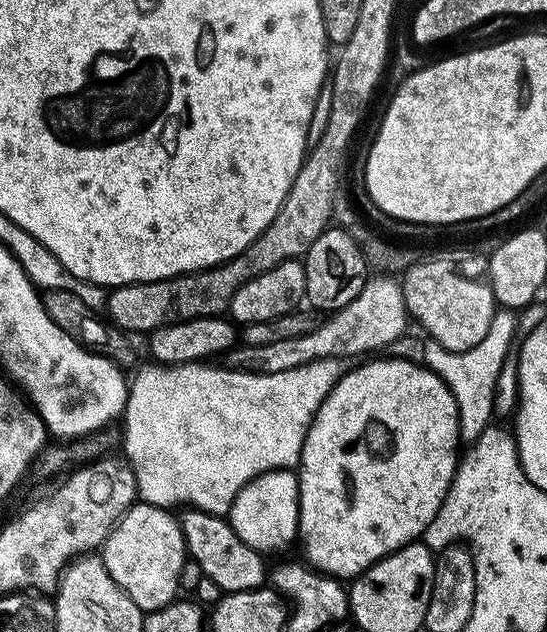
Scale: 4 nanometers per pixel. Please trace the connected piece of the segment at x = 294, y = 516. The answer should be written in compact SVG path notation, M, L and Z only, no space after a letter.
M293 470L257 475L236 493L228 516L230 528L252 549L263 553L282 551L298 539L298 477Z

